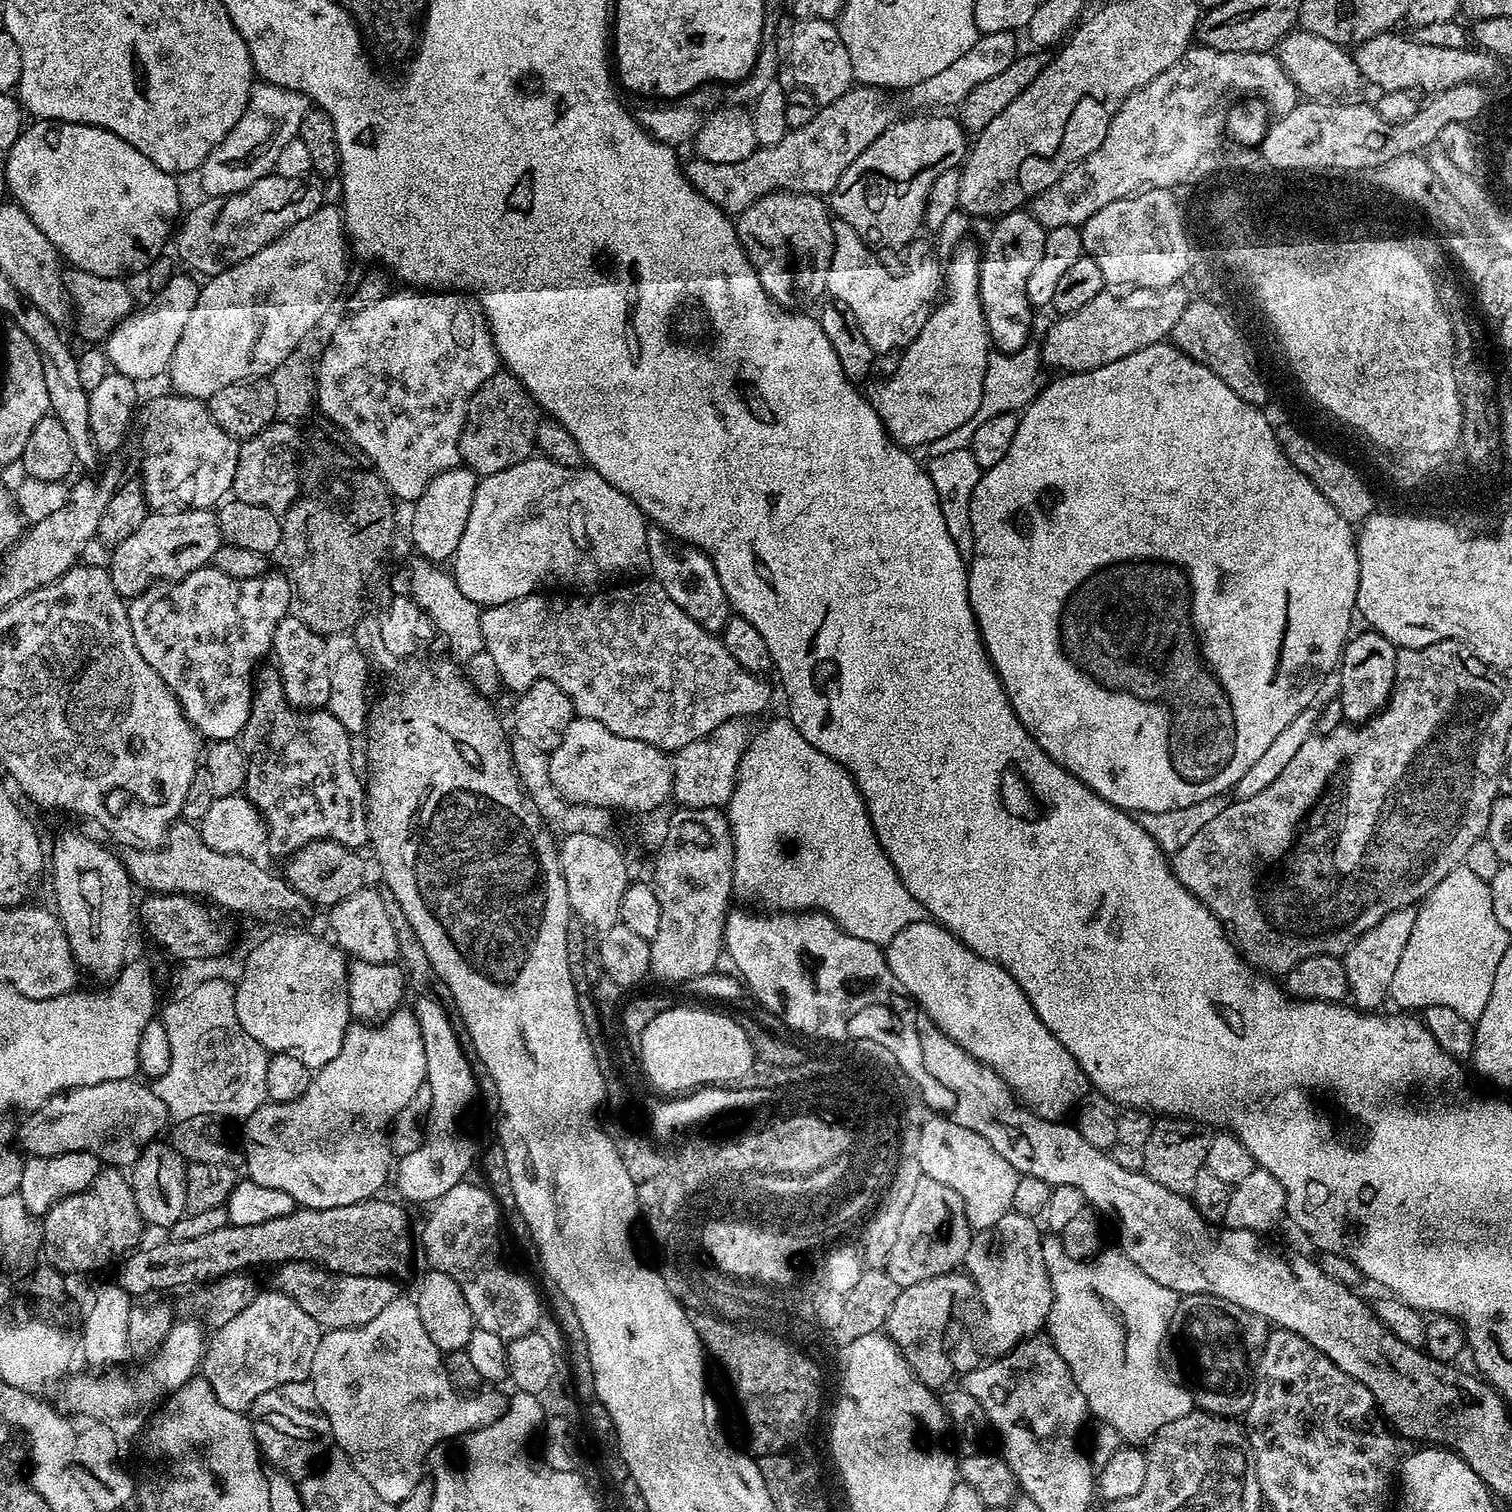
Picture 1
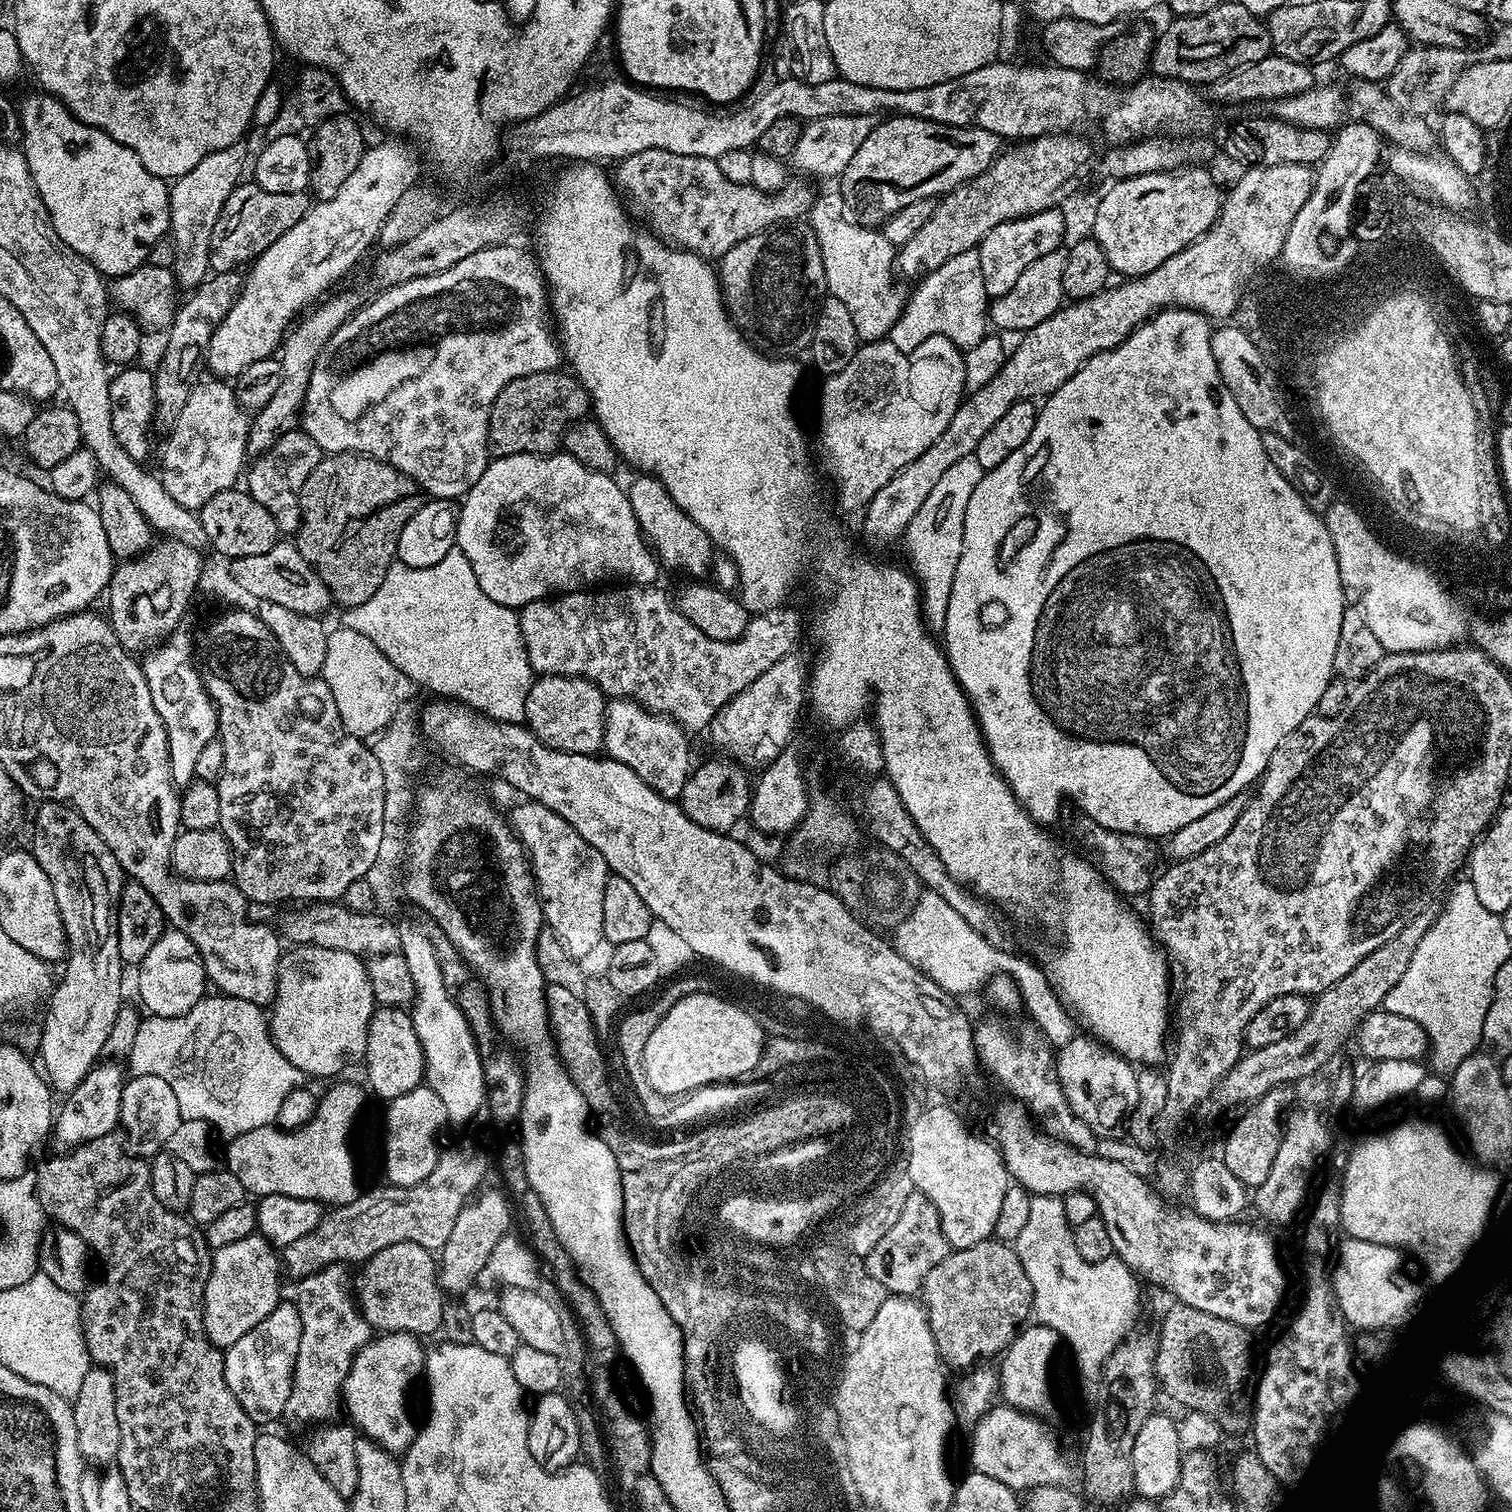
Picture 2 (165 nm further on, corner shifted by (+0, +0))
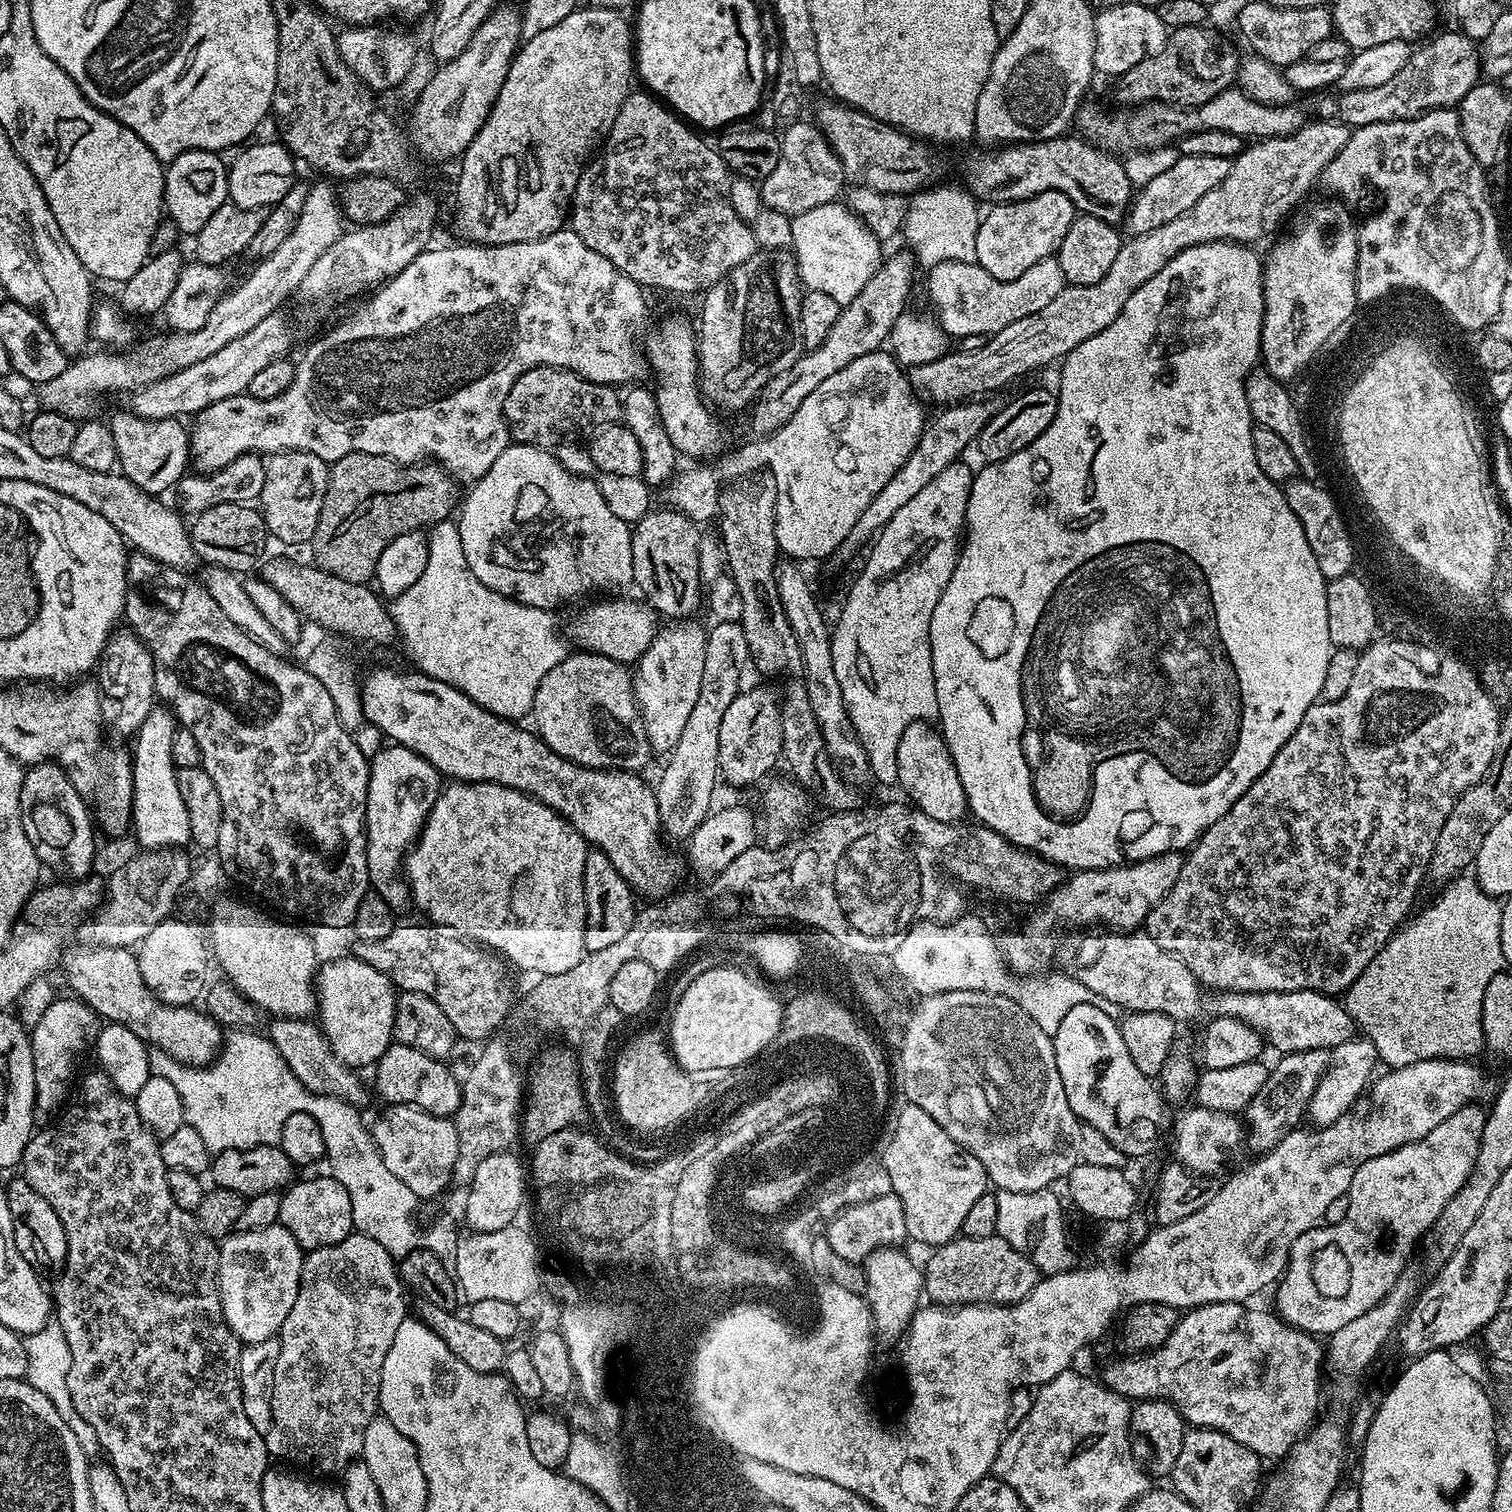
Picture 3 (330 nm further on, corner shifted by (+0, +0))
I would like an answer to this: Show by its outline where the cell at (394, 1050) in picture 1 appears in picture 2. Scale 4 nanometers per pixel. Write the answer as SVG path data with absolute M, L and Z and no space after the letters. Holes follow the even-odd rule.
M336 1084L329 1090L325 1096L319 1097L316 1112L310 1118L308 1122L303 1124L301 1128L293 1128L291 1130L285 1130L277 1128L275 1126L269 1126L266 1128L255 1128L254 1130L246 1130L246 1134L238 1134L231 1137L227 1141L228 1144L228 1164L226 1164L226 1170L230 1174L234 1174L234 1178L238 1178L238 1182L242 1182L245 1193L254 1194L253 1197L259 1198L262 1196L269 1196L270 1194L286 1194L290 1198L306 1198L307 1200L317 1200L322 1206L339 1206L341 1204L348 1204L351 1200L356 1199L362 1191L362 1185L360 1180L356 1177L356 1156L348 1149L348 1139L352 1136L352 1127L356 1124L356 1119L360 1116L360 1107L364 1104L364 1092L365 1089L359 1088L356 1084Z

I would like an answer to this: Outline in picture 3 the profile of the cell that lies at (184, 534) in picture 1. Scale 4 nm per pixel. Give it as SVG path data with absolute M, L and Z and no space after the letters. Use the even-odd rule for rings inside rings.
M117 630L104 648L99 672L98 687L102 693L100 715L103 723L107 727L109 724L118 735L131 737L142 726L142 722L146 722L146 714L150 714L158 700L154 686L154 658L135 632Z

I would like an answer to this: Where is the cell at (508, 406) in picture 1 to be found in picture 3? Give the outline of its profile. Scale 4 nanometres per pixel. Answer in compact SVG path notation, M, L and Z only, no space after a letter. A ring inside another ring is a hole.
M531 368L526 370L526 374L522 374L514 382L514 386L510 386L510 394L506 394L506 402L504 403L504 420L508 423L508 435L517 444L529 444L535 448L546 448L555 450L560 444L579 441L579 436L587 437L598 428L604 428L607 424L617 423L622 416L622 396L619 391L611 384L595 384L586 378L582 378L576 372L568 372L565 368Z

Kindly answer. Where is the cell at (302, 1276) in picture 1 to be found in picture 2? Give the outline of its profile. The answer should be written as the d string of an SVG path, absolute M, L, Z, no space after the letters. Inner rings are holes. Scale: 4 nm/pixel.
M414 1242L394 1243L365 1261L358 1271L354 1278L354 1298L375 1331L425 1336L441 1329L446 1300L439 1286L438 1264L431 1249Z

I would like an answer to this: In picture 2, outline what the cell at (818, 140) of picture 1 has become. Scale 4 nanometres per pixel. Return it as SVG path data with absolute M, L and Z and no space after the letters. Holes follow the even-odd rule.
M642 150L638 154L624 157L615 168L614 183L634 216L636 211L635 219L647 225L653 237L705 258L722 257L726 250L730 250L730 246L738 246L738 242L754 234L807 217L818 195L817 189L812 189L807 184L809 181L804 178L789 179L779 192L763 192L753 184L735 184L726 178L726 174L722 174L722 170L718 170L715 160L670 154L670 150Z

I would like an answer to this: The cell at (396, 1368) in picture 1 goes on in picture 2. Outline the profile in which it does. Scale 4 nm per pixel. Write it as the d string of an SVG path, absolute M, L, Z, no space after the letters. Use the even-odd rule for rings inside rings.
M409 1332L381 1333L356 1352L341 1388L341 1399L349 1421L369 1441L393 1454L407 1451L417 1434L408 1408L408 1390L421 1377L426 1355L421 1339Z

